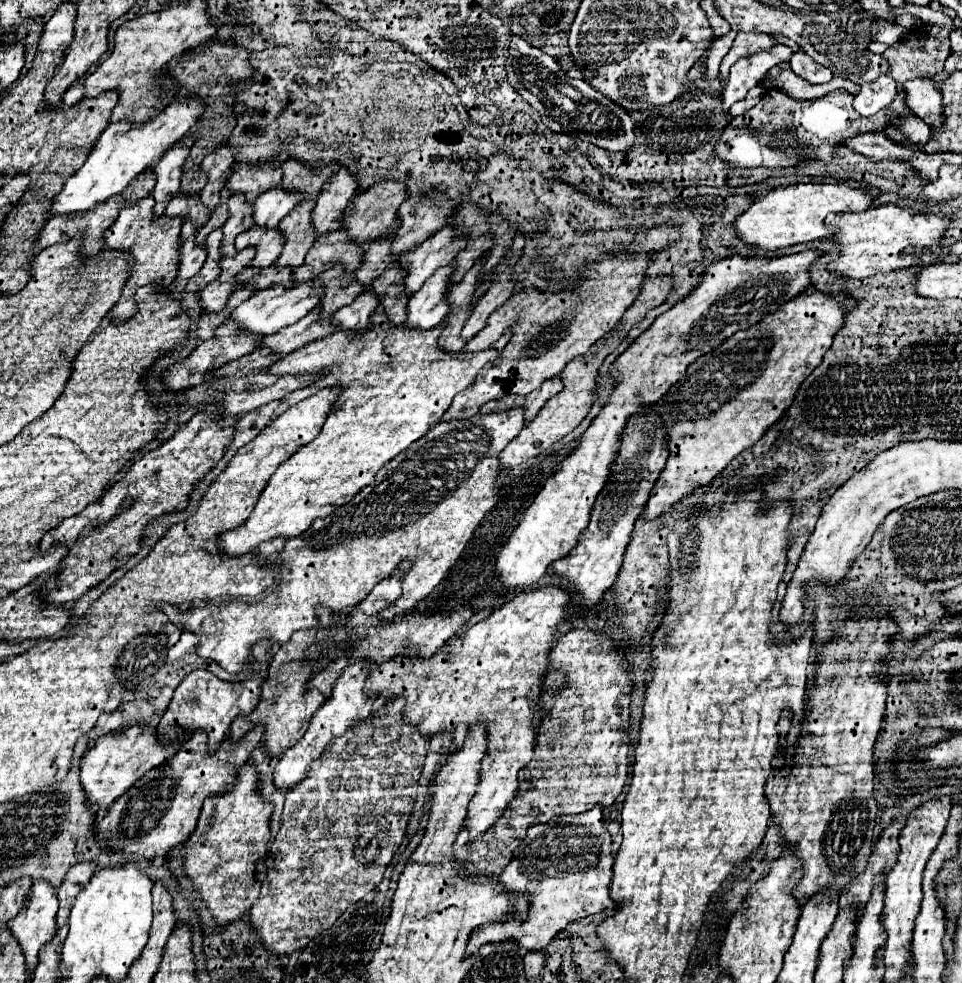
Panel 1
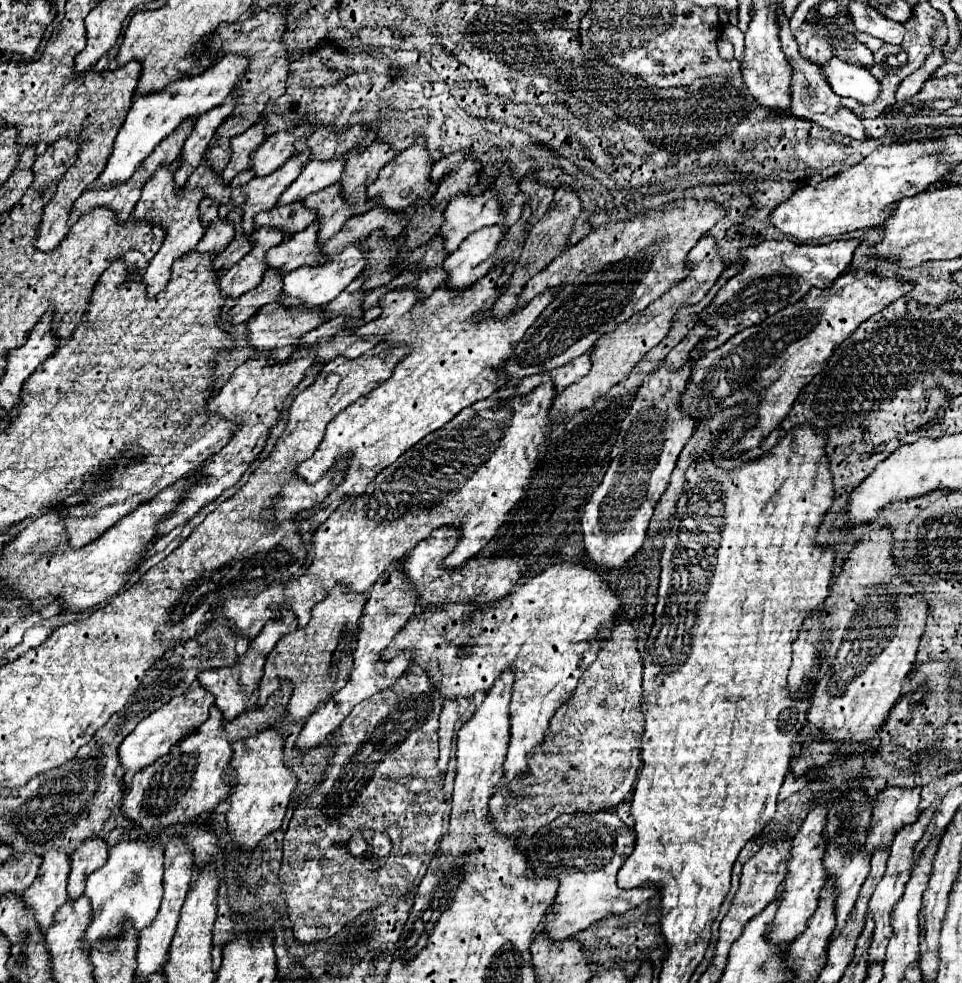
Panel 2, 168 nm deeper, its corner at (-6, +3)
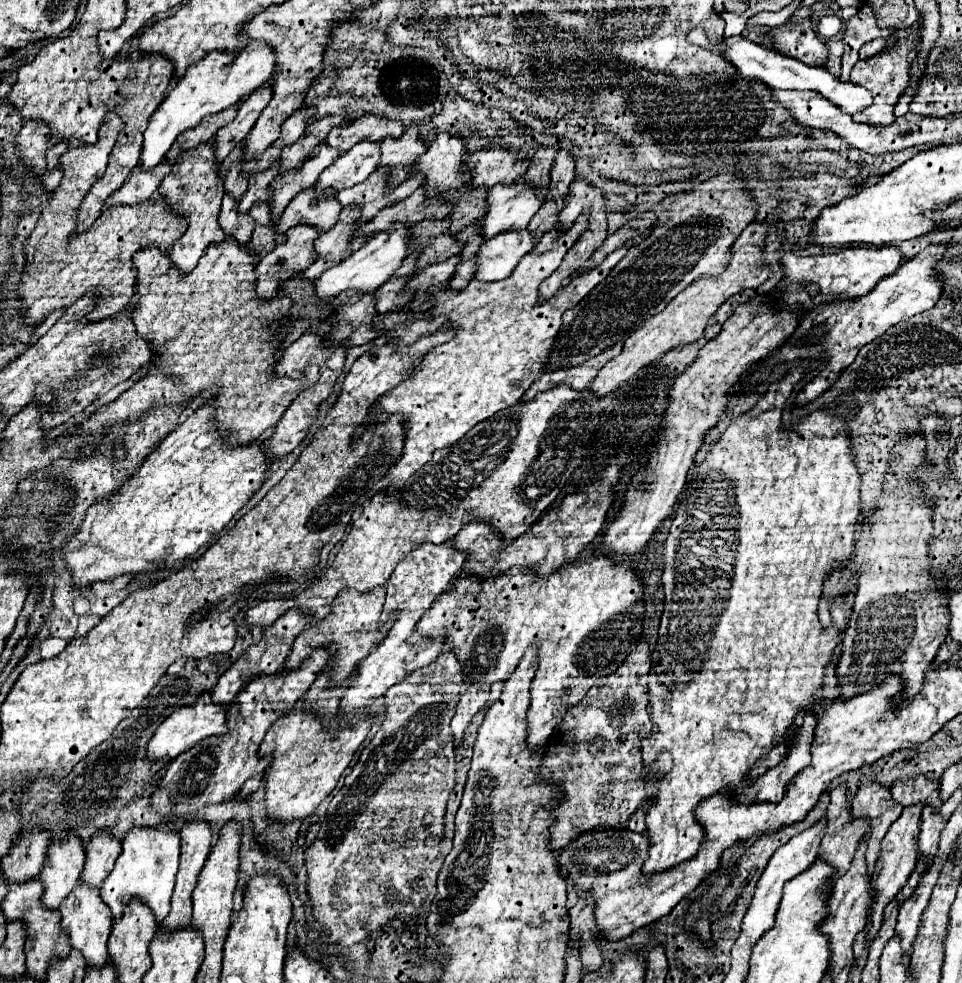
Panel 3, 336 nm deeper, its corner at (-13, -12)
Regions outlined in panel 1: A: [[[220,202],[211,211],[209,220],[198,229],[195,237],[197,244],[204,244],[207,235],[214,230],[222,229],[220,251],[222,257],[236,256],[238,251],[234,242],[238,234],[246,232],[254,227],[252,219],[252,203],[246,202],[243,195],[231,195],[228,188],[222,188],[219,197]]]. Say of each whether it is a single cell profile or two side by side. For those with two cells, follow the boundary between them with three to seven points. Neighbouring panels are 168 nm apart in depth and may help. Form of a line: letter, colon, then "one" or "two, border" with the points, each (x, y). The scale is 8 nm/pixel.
A: two, border (231, 195), (227, 200), (227, 216), (222, 228)

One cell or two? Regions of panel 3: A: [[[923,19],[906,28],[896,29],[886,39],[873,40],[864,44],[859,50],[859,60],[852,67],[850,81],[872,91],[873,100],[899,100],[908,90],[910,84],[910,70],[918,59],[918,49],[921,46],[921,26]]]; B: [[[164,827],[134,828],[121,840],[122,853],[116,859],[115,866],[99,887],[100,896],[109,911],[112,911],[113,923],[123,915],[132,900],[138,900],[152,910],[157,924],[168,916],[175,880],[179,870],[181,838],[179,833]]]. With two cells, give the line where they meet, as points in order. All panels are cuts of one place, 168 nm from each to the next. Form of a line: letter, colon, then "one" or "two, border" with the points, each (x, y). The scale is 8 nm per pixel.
A: two, border (889, 38), (886, 46), (880, 51), (869, 57), (859, 59)
B: one

